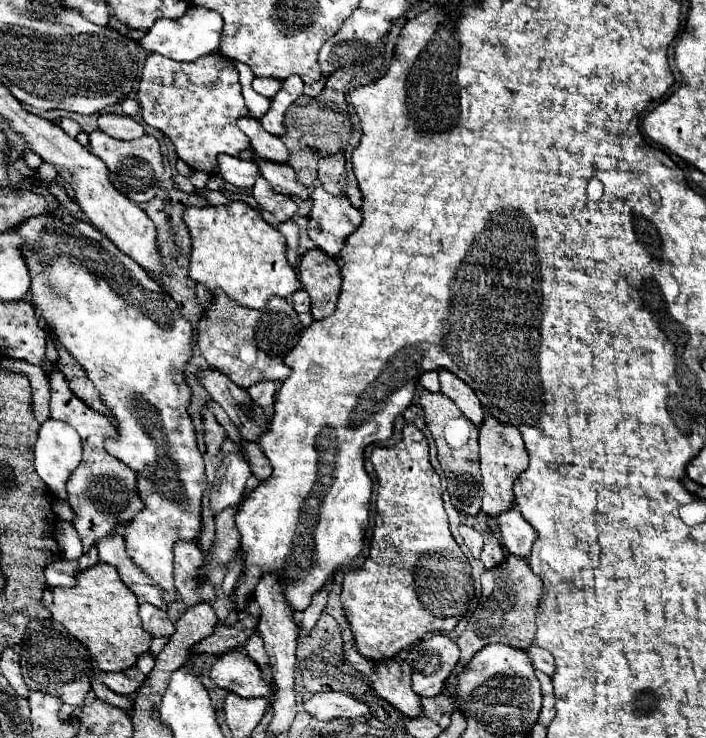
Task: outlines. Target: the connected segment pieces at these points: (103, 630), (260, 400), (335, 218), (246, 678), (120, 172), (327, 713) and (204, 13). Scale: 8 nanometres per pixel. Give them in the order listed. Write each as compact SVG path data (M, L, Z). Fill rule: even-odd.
M97 564L93 568L87 568L83 570L79 576L77 576L77 586L73 588L65 588L65 586L57 586L53 588L53 604L49 606L51 610L51 618L63 626L67 626L67 630L71 630L71 634L91 650L91 654L97 658L97 664L101 670L105 672L123 672L131 666L137 664L137 658L143 654L143 652L149 652L149 646L151 646L151 634L147 634L139 622L139 614L137 614L137 608L139 608L139 602L137 602L137 596L121 582L119 578L119 572L115 566L111 564Z
M261 380L257 384L253 384L251 388L247 388L249 396L253 398L255 404L259 404L261 408L269 408L275 402L275 394L277 394L277 386L271 380Z
M321 186L315 188L311 198L313 210L309 214L307 234L315 242L315 248L337 258L347 236L361 226L361 212L351 206L349 198L333 196Z
M231 650L217 658L211 670L211 680L221 688L241 694L243 698L273 696L273 682L267 682L261 674L261 668L239 650Z
M95 130L89 134L89 150L107 164L107 168L111 172L111 182L115 184L115 188L121 194L125 194L127 198L131 198L133 202L139 202L139 204L149 202L155 196L159 178L163 174L163 156L161 156L157 138L145 134L137 140L125 142L125 140L109 138L101 130Z
M325 692L305 700L305 710L319 720L333 720L333 718L353 720L371 712L371 708L365 702L359 702L347 694L325 694Z
M189 6L187 14L177 20L155 22L155 26L147 32L147 52L159 53L173 60L181 60L181 62L193 62L219 48L221 32L223 32L223 18L219 18L217 12L203 6Z

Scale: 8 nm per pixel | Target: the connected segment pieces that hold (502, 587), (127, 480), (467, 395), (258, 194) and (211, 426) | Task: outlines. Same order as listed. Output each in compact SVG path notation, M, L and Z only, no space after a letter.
M509 554L507 560L497 568L485 570L485 574L481 574L481 586L483 594L479 600L477 616L469 618L467 630L457 640L461 648L461 666L465 666L487 644L507 644L527 650L535 638L535 612L543 582L535 578L533 570L521 558Z
M55 368L55 374L51 374L51 418L71 424L83 442L83 460L77 466L77 470L71 474L67 482L67 502L71 504L75 518L73 526L79 532L79 538L83 542L83 552L93 548L99 540L111 536L111 532L117 526L129 524L135 514L143 510L143 502L137 494L137 476L135 470L113 458L105 450L105 440L115 438L115 424L107 416L101 416L99 412L87 408L75 394L71 394L67 382L63 380L63 374Z
M447 370L439 372L439 380L441 380L441 392L447 398L451 398L457 404L457 408L479 428L485 420L485 410L483 410L483 406L479 406L475 392L463 380L455 378Z
M259 176L255 186L253 186L253 198L257 200L257 204L263 210L271 212L277 218L277 222L285 222L285 220L289 220L297 212L295 200L291 196L275 192L263 176Z
M207 410L203 414L203 420L205 420L205 446L207 446L207 452L209 454L219 454L221 452L221 442L227 436L225 434L225 428Z

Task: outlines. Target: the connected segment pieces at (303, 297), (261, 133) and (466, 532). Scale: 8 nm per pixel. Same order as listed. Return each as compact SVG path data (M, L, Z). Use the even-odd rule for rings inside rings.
M299 290L299 292L291 294L289 302L293 304L293 308L297 312L309 312L309 308L311 308L311 300L309 300L309 294L305 290Z
M239 118L239 128L251 140L251 150L253 150L255 156L259 156L263 160L269 160L269 162L287 164L289 150L285 148L283 140L267 134L267 130L263 130L263 126L259 126L259 120Z
M463 524L459 526L459 534L461 534L465 546L471 550L471 554L473 554L475 558L479 558L481 550L483 550L483 534L477 532L475 528L471 528L471 526L463 526Z

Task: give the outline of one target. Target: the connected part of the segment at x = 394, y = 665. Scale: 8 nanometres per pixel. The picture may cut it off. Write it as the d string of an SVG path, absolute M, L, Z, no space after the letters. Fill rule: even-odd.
M353 638L343 642L343 654L355 670L363 672L373 682L375 692L393 708L397 708L403 716L407 718L423 716L421 698L411 690L411 668L405 660L401 658L391 658L383 662L367 660L357 652Z

